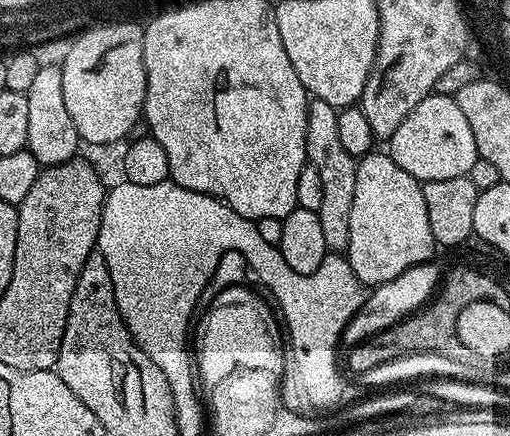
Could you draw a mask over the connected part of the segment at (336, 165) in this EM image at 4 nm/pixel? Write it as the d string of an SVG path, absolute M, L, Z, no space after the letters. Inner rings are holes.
M311 100L308 107L308 135L306 136L306 160L320 171L324 186L324 199L317 214L324 231L327 250L346 251L350 248L350 224L352 223L352 199L356 199L356 171L358 161L340 143L340 130L336 121L338 110L328 103Z

